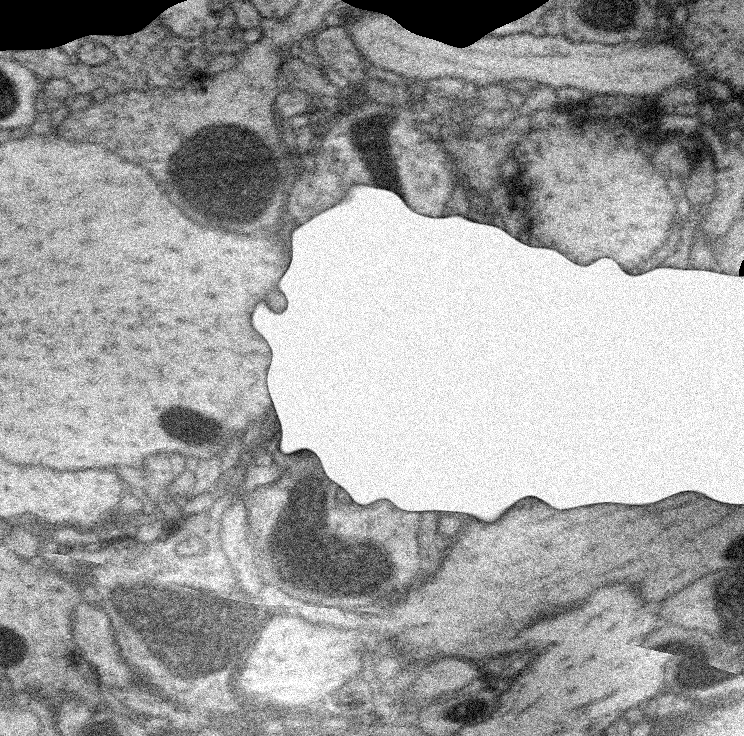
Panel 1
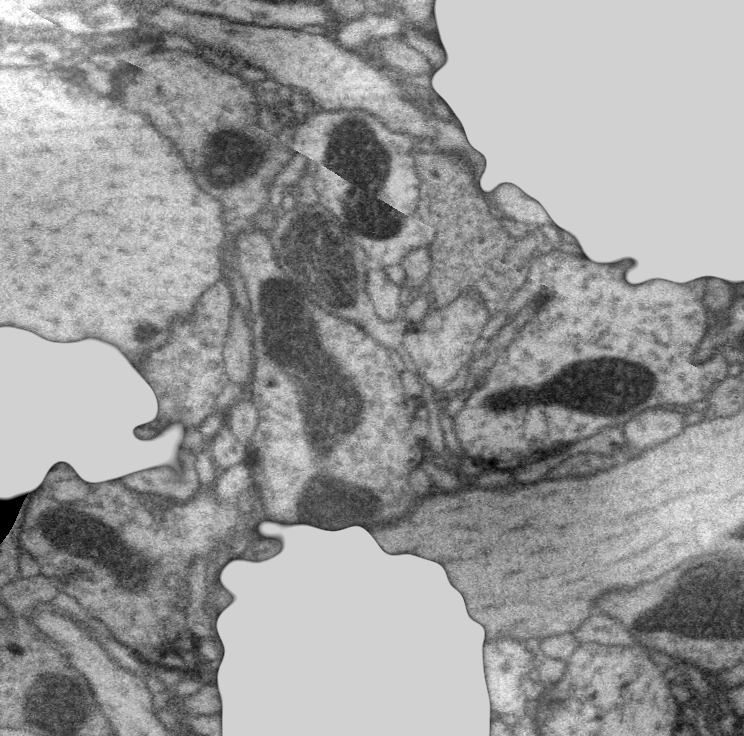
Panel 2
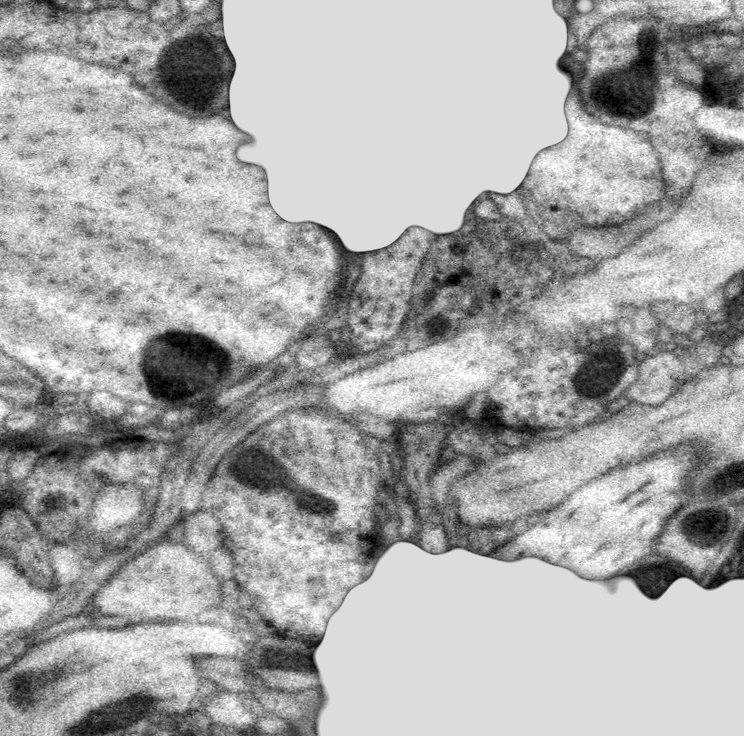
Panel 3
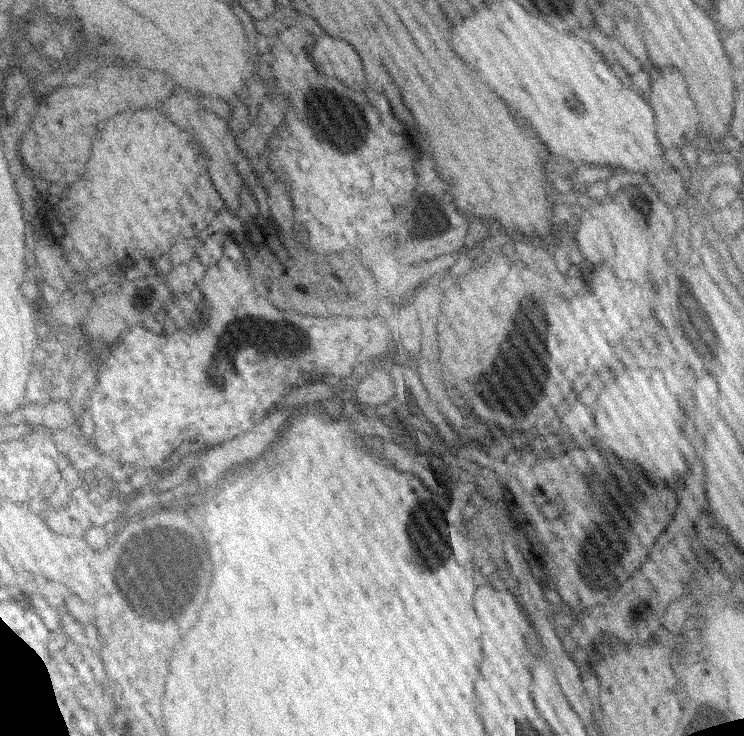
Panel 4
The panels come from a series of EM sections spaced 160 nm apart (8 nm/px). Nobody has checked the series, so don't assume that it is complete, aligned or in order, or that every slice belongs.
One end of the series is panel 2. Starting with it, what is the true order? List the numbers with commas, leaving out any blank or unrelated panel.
2, 1, 4, 3

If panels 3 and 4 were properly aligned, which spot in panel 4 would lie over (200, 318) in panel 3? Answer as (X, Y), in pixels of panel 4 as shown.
(388, 509)

